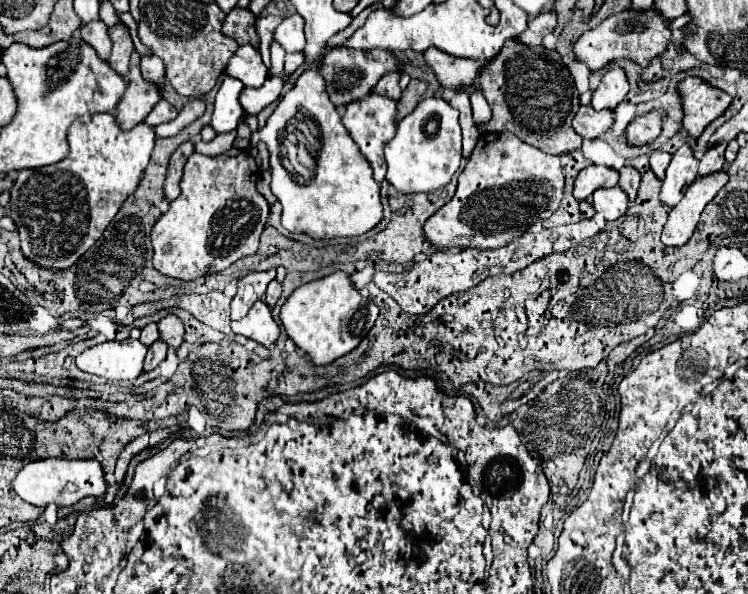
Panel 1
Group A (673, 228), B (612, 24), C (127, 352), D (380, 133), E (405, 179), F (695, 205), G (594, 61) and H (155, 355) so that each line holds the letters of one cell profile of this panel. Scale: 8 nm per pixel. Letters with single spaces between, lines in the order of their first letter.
A F
B G
C
D
E
H

